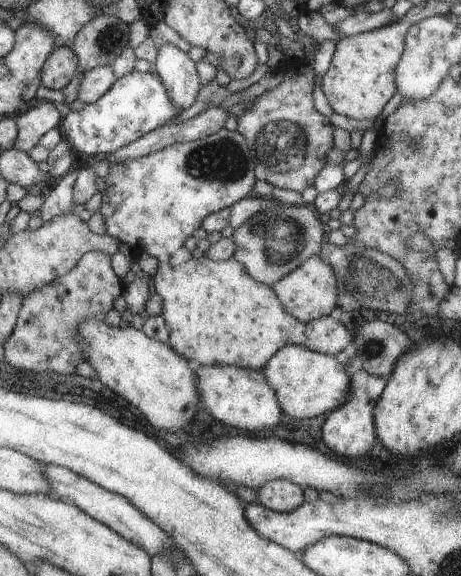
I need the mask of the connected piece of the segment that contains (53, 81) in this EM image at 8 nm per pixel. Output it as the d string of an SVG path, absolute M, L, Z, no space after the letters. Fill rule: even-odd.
M67 46L55 47L45 60L40 73L40 83L49 89L63 89L78 68L75 52Z

